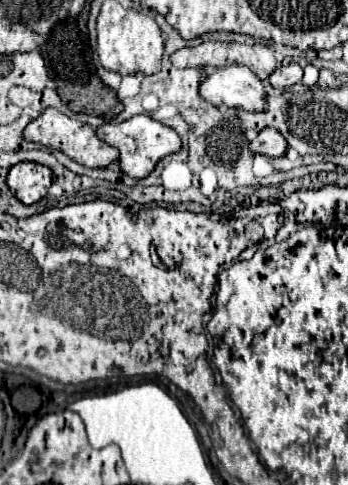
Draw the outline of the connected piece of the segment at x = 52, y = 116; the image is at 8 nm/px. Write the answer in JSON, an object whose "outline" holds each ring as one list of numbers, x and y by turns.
{"outline":[[47,108,39,118,35,118,25,128,25,138,27,140,33,140,33,142,39,142,43,146,61,150,63,154,67,154,69,158,73,158,75,162,79,162,79,164,83,164,87,168,107,168,111,162,117,162,119,160,117,148,113,148,113,146,105,144,103,140,99,140,97,134,95,134,95,130,89,124,71,120,69,116,61,114,55,108]]}

